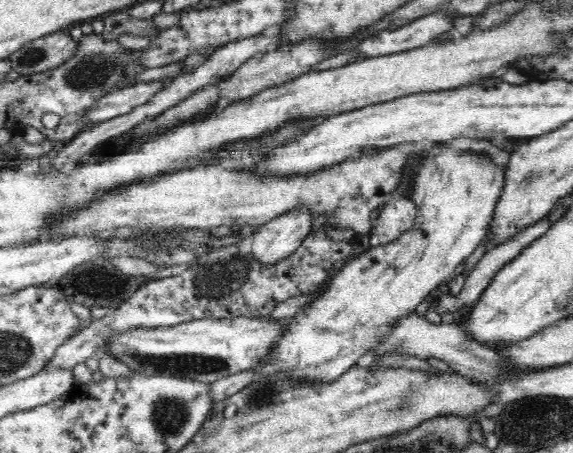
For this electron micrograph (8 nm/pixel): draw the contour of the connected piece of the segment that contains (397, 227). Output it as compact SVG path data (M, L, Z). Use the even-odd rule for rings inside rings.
M402 198L391 201L382 208L378 218L373 221L373 229L371 230L369 246L376 247L397 240L406 230L409 230L415 222L417 209L415 203L411 199Z

